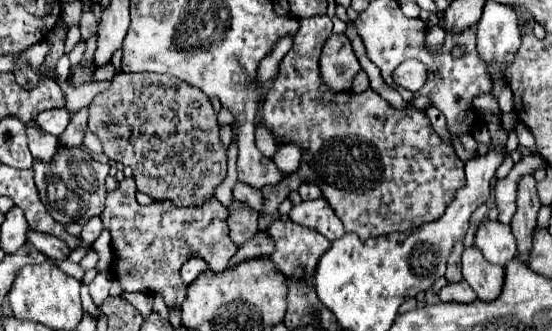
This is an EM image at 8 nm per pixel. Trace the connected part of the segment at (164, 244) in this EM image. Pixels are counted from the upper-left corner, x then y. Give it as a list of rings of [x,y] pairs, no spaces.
[[[125,178],[105,201],[103,227],[111,233],[115,277],[123,281],[123,289],[129,289],[127,293],[161,295],[167,307],[181,309],[187,295],[187,285],[179,273],[183,263],[191,257],[199,257],[211,271],[219,273],[227,269],[229,259],[237,251],[235,243],[229,239],[229,211],[217,199],[211,199],[211,203],[205,203],[203,207],[189,209],[171,205],[169,201],[143,207],[137,203],[136,192],[134,178]]]

